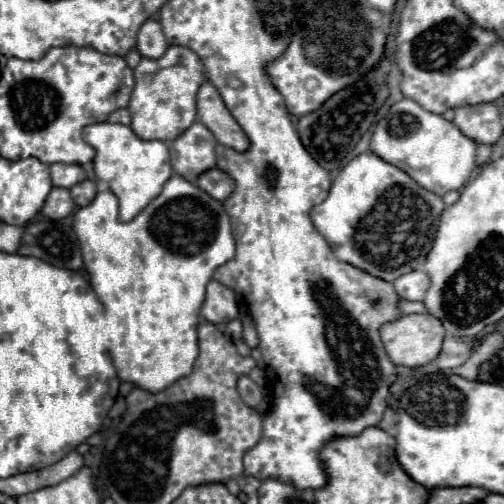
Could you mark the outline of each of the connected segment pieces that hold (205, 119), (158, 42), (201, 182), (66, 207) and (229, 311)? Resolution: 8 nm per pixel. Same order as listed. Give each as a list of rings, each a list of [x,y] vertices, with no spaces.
[[[210,81],[202,83],[196,97],[196,107],[198,107],[198,121],[204,123],[214,133],[218,143],[232,147],[236,151],[248,149],[248,139],[244,131],[240,129],[236,119],[230,115],[220,93]]]
[[[148,19],[140,27],[136,35],[136,49],[142,57],[150,57],[150,59],[158,59],[160,55],[164,55],[164,51],[168,49],[168,41],[156,19]]]
[[[210,169],[206,173],[202,173],[198,179],[196,179],[196,185],[202,189],[202,191],[208,191],[208,195],[212,195],[214,199],[218,201],[224,201],[232,191],[234,191],[234,183],[232,179],[220,171],[220,169]]]
[[[54,187],[42,207],[42,213],[48,217],[48,219],[64,219],[68,217],[70,213],[74,213],[76,205],[70,197],[70,191],[68,189],[62,189],[62,187]]]
[[[210,281],[208,289],[206,289],[206,301],[200,309],[200,315],[214,325],[236,319],[238,307],[236,307],[234,293],[228,287],[220,285],[218,281]]]

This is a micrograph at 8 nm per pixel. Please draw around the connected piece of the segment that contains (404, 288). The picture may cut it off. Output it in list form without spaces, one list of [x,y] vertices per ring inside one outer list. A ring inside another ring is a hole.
[[[412,271],[394,281],[396,293],[400,295],[400,299],[406,299],[406,301],[424,301],[428,285],[430,285],[430,279],[422,271]]]

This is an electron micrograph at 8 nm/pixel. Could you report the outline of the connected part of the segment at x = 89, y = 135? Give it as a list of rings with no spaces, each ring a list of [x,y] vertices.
[[[94,123],[84,129],[84,141],[94,147],[94,173],[104,181],[120,201],[120,221],[134,219],[158,193],[160,187],[172,177],[170,151],[164,141],[144,141],[126,125],[120,123]]]

